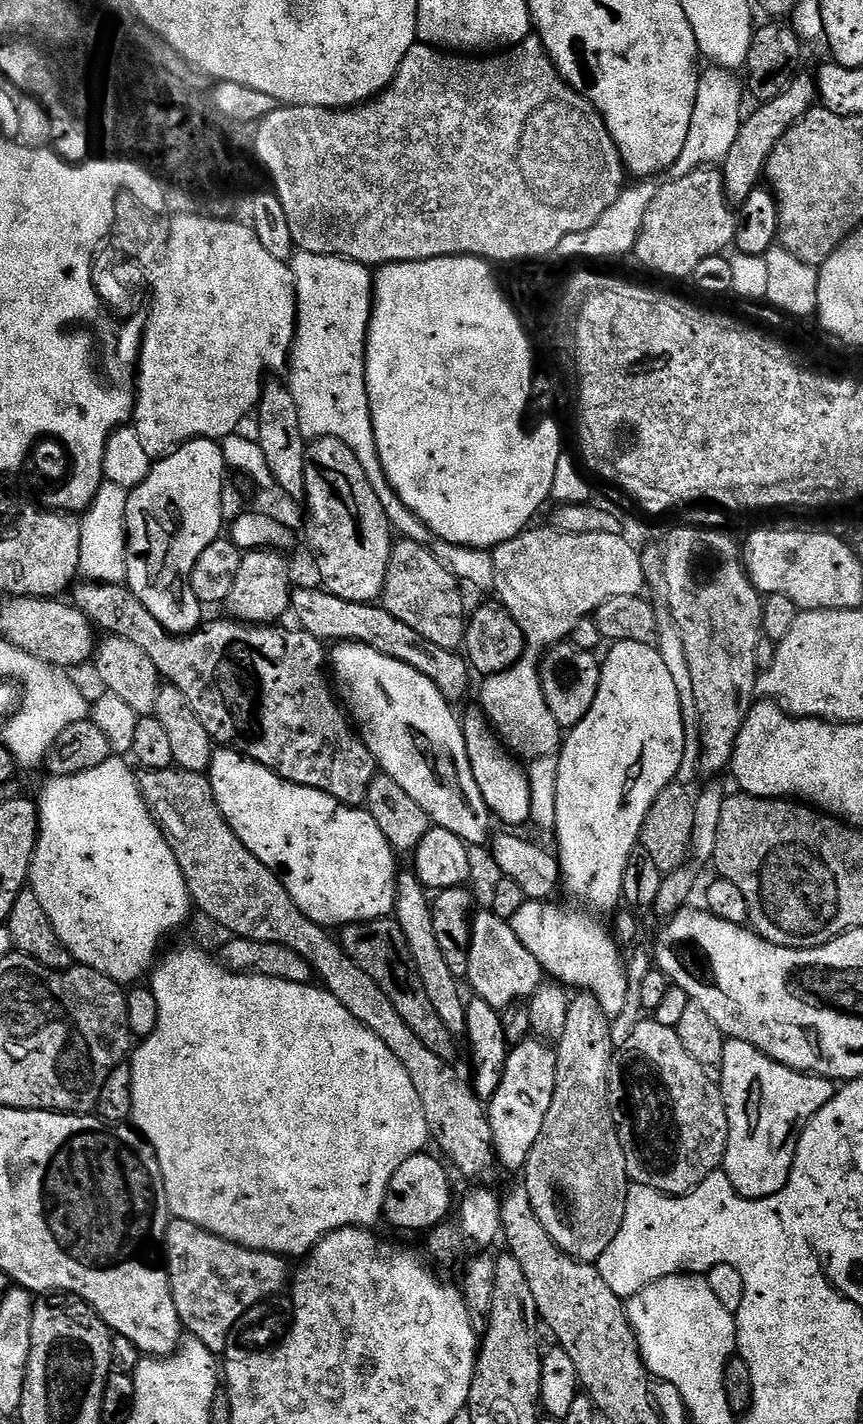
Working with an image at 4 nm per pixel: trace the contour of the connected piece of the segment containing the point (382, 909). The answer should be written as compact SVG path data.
M226 747L213 751L212 764L208 767L206 775L208 781L212 783L214 798L222 810L226 822L230 822L234 834L238 834L242 846L246 846L246 850L250 850L254 854L254 858L258 858L258 862L262 862L262 866L269 868L284 883L290 898L294 898L298 910L302 910L302 914L306 914L306 918L310 918L316 924L325 926L333 926L332 924L343 926L345 924L366 922L367 920L382 920L393 915L396 906L396 886L398 883L398 871L396 872L396 859L398 859L398 856L390 846L386 834L382 834L382 830L378 830L378 822L374 822L374 818L363 807L341 804L340 801L322 790L291 784L289 780L283 780L281 776L274 774L266 766L262 766L249 756L244 756L241 752Z

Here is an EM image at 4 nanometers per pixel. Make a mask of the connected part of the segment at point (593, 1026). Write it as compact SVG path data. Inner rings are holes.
M586 991L573 995L566 1014L566 1030L555 1045L554 1102L550 1102L546 1122L542 1122L542 1134L538 1134L538 1142L534 1142L534 1150L530 1150L530 1158L522 1169L522 1187L530 1198L534 1214L538 1214L538 1222L546 1226L546 1234L554 1238L567 1256L585 1262L598 1262L602 1254L606 1254L606 1246L614 1242L614 1234L618 1234L626 1214L626 1194L630 1183L626 1154L608 1101L608 1068L614 1055L614 1043L608 1034L610 1017L602 1010L598 998Z

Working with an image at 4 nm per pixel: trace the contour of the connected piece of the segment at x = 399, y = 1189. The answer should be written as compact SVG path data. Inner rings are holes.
M428 1155L406 1158L406 1162L402 1162L398 1170L394 1170L394 1178L390 1178L390 1186L384 1199L383 1219L389 1220L396 1228L405 1228L408 1232L420 1232L423 1228L432 1230L443 1225L447 1221L444 1219L447 1218L448 1211L451 1208L453 1211L454 1200L452 1204L452 1180L448 1177L449 1169L443 1159L435 1160Z

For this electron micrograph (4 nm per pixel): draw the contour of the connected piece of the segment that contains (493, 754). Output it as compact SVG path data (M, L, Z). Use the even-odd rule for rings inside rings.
M473 706L468 713L463 713L462 727L464 741L470 758L470 766L474 770L474 782L478 782L478 790L482 790L482 798L497 821L505 820L505 825L528 824L530 814L530 784L525 765L513 753L504 747L503 740L496 734L487 716L479 707Z

